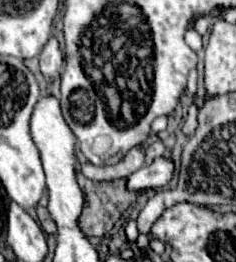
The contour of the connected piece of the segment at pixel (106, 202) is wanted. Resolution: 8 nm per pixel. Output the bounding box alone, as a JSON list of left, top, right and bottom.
[77,173,135,239]

